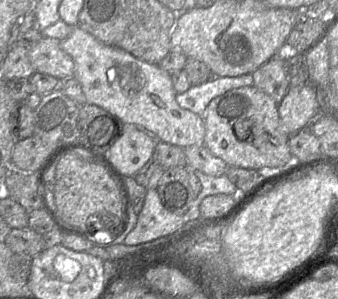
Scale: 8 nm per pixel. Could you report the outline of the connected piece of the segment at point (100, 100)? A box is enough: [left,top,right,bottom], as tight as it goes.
[60,26,204,148]

